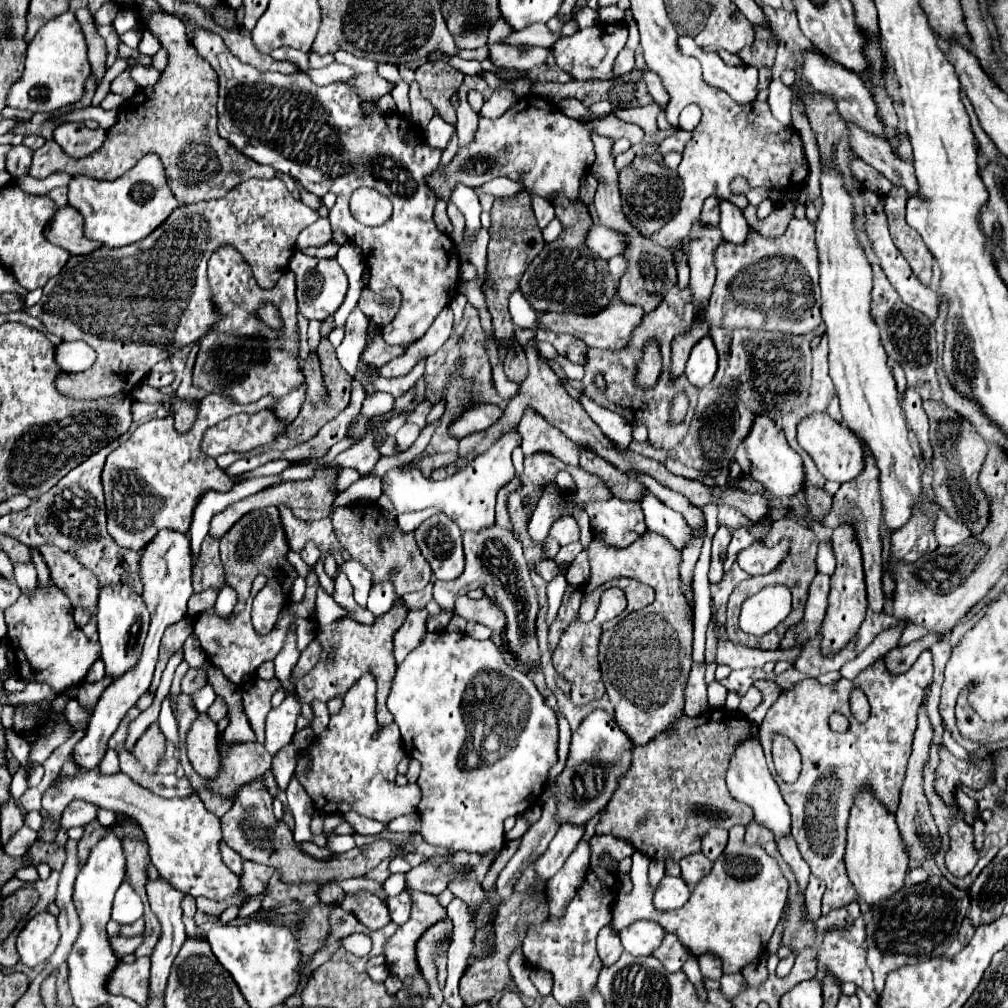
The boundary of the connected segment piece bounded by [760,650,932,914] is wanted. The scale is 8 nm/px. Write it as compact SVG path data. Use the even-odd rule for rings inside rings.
M924 650L914 666L904 674L890 674L884 666L884 660L878 660L850 682L842 678L836 684L822 686L814 678L800 680L792 688L784 690L764 716L764 722L760 726L762 748L772 778L778 782L782 798L790 808L792 836L798 842L800 854L808 862L812 874L826 882L822 914L834 908L842 908L850 900L856 900L856 890L854 886L850 886L842 860L846 848L848 810L852 808L858 790L870 784L874 798L878 798L890 812L896 812L902 782L906 776L906 762L912 752L918 708L930 684L932 654ZM854 688L860 688L870 702L870 718L866 722L858 722L850 712L850 692ZM832 710L848 716L850 730L846 734L836 734L830 730L828 716L832 714ZM774 734L790 738L802 756L802 772L794 784L780 780L774 770L770 744L770 738L774 738Z

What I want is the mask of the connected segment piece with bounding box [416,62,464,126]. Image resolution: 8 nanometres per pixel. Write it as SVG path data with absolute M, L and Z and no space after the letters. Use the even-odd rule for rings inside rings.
M426 62L416 72L420 92L426 100L432 102L432 106L438 110L440 118L448 124L456 124L456 110L450 102L452 94L458 90L458 86L464 80L464 74L450 66L448 62Z

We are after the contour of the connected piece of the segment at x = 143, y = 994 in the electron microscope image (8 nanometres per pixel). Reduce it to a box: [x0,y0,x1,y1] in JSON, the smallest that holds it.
[106,958,150,1006]

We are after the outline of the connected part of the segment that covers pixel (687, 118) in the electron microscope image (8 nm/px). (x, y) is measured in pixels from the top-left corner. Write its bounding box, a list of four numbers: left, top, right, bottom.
[680,106,702,132]

